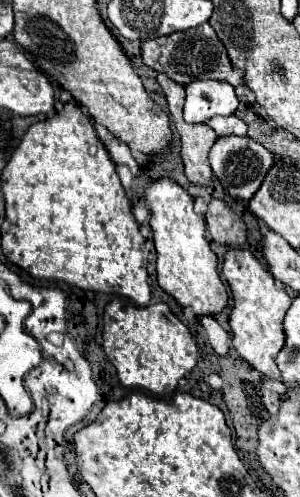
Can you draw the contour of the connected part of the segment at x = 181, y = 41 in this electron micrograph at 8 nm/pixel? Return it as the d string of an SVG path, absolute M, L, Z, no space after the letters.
M208 22L200 24L192 30L182 30L182 32L154 38L154 40L146 40L146 42L142 42L140 54L148 68L152 68L154 72L166 74L170 80L174 80L182 86L194 82L194 80L212 80L212 78L230 82L232 86L244 84L244 72L230 64L224 44L220 42L220 38L216 36L216 32L212 30L212 26Z

